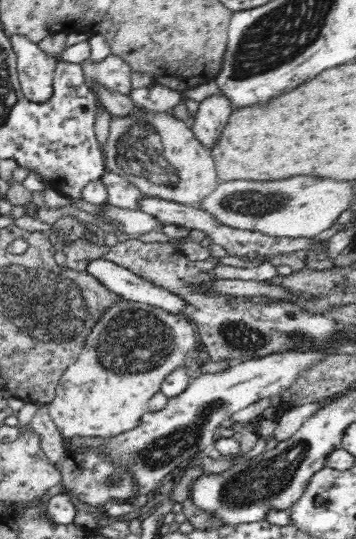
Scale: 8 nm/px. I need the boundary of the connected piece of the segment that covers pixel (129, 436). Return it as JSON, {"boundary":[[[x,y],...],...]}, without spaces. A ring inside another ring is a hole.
{"boundary":[[[286,351],[265,357],[257,355],[257,359],[232,364],[218,373],[202,373],[191,380],[184,392],[169,398],[162,410],[144,413],[132,430],[108,438],[64,436],[64,448],[70,454],[90,451],[104,456],[108,463],[128,471],[134,479],[135,501],[144,501],[182,462],[188,463],[199,452],[207,453],[215,442],[214,431],[234,412],[274,394],[280,395],[306,368],[325,355],[320,351]]]}

